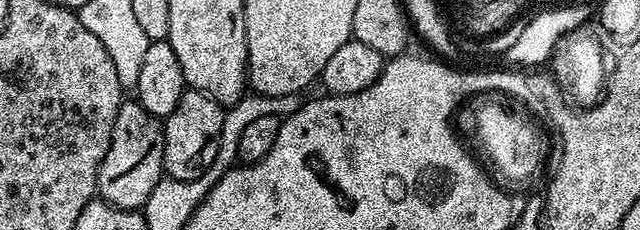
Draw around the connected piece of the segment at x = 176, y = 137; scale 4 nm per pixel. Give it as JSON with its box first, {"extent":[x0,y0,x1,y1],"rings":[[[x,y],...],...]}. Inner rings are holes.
{"extent":[163,89,225,182],"rings":[[[186,89],[179,104],[175,104],[175,112],[171,112],[163,122],[163,164],[168,177],[176,181],[193,182],[207,172],[219,152],[225,113],[218,102],[211,100],[203,92]]]}

